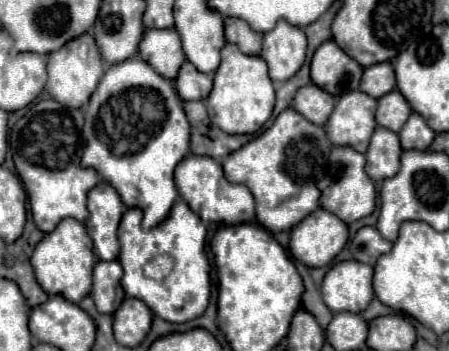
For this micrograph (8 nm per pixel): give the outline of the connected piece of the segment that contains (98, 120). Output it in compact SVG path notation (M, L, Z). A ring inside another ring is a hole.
M138 57L122 61L120 65L112 65L106 71L86 105L84 117L86 147L82 155L82 165L96 169L98 175L102 175L102 179L108 181L120 193L126 207L140 207L144 211L144 229L156 227L160 221L164 221L164 217L168 217L178 197L174 169L190 149L190 125L172 83L160 77L146 61Z

